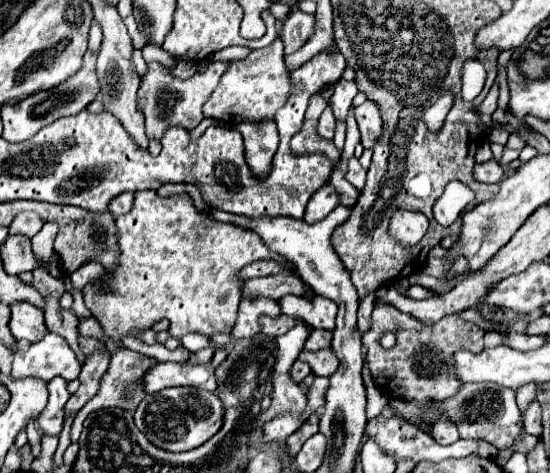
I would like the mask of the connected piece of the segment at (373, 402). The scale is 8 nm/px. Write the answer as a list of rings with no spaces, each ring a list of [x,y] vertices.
[[[367,367],[363,369],[363,383],[365,383],[365,389],[367,389],[367,417],[375,417],[375,415],[381,415],[383,407],[387,405],[387,397],[375,387]]]

